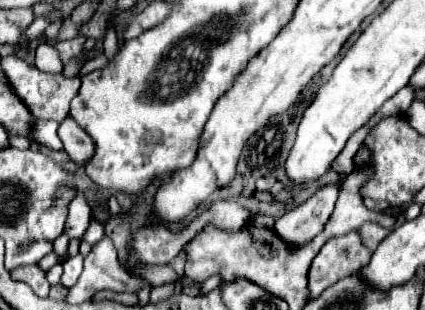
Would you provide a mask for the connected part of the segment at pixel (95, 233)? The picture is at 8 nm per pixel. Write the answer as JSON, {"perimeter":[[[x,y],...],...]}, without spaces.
{"perimeter":[[[92,216],[92,218],[90,218],[90,224],[88,224],[86,232],[84,232],[84,242],[96,244],[102,236],[104,236],[104,224],[102,224],[96,216]]]}

